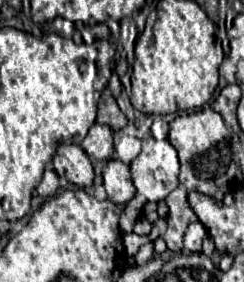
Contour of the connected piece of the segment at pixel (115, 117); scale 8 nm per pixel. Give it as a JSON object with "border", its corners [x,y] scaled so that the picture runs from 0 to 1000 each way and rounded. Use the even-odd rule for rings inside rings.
{"border":[[[443,312],[426,319],[426,333],[418,333],[410,362],[402,362],[402,426],[393,433],[451,447],[467,468],[500,461],[525,440],[516,411],[492,397],[492,383],[484,383],[484,369],[475,369],[475,355],[451,333]]]}

